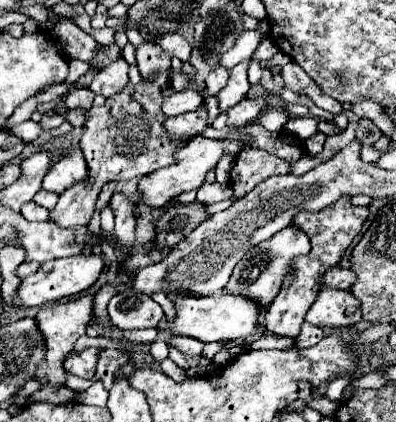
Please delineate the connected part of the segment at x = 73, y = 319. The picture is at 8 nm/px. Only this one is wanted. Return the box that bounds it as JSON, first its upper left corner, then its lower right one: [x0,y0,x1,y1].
[31,296,93,388]

